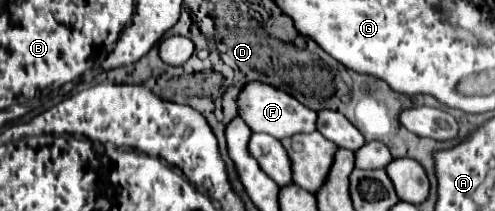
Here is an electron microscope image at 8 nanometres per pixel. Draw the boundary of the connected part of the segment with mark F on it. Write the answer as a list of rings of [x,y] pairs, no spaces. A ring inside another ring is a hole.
[[[260,81],[246,83],[242,87],[242,91],[240,91],[240,95],[238,95],[236,105],[238,105],[238,115],[256,133],[268,133],[268,135],[272,135],[276,139],[284,139],[284,137],[292,137],[296,133],[312,133],[312,131],[316,131],[316,113],[312,109],[302,105],[290,93],[286,93],[282,89],[276,89],[272,85],[260,83]]]

